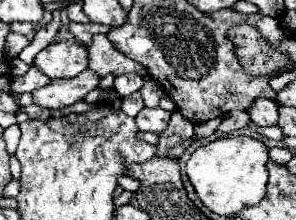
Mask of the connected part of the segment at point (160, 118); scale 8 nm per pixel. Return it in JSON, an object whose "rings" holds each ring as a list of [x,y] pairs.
{"rings":[[[143,107],[139,111],[139,115],[135,117],[135,123],[141,131],[153,131],[153,133],[161,133],[167,123],[169,123],[169,117],[171,113],[169,111],[163,111],[161,107],[155,107],[155,109],[149,109],[149,107]]]}

